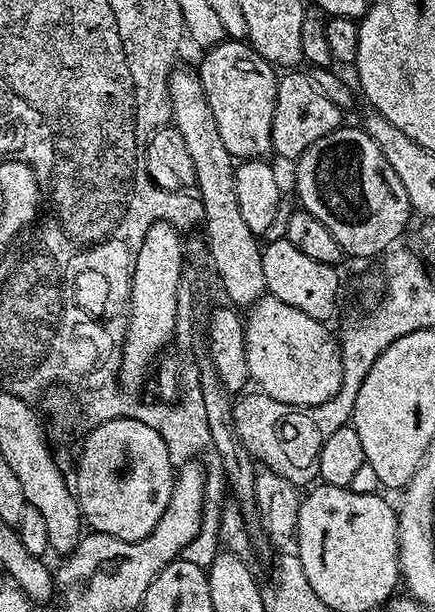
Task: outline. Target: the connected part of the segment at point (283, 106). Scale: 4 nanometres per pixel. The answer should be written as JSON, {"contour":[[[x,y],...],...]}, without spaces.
{"contour":[[[305,72],[283,73],[278,79],[276,108],[272,116],[273,153],[279,154],[282,158],[297,160],[305,150],[312,148],[312,144],[316,144],[316,140],[328,136],[328,132],[343,125],[342,114],[343,107],[332,104],[332,100],[320,96],[320,92],[312,88]]]}

